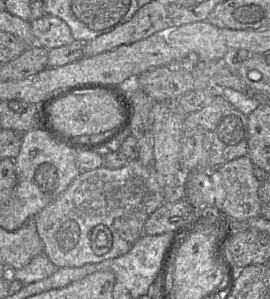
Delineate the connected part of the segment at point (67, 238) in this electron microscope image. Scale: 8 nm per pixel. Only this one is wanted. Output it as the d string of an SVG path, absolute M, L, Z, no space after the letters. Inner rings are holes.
M129 160L128 163L119 169L109 169L101 166L96 169L81 172L71 184L57 196L57 198L42 209L36 216L36 228L44 245L44 254L57 267L82 267L86 264L100 263L108 259L114 259L127 253L133 244L144 234L143 227L149 216L165 202L164 189L161 180L158 178L153 166L144 166L138 160Z

